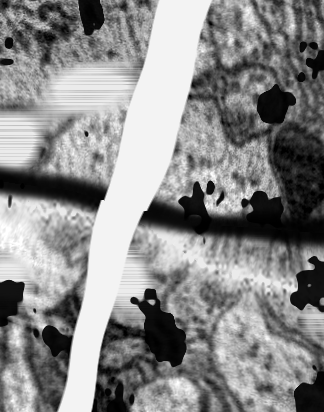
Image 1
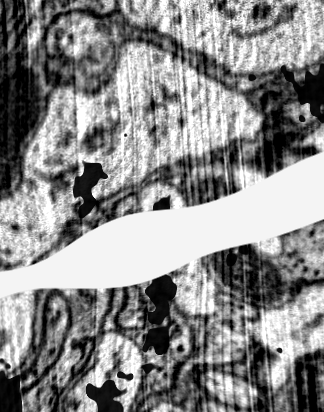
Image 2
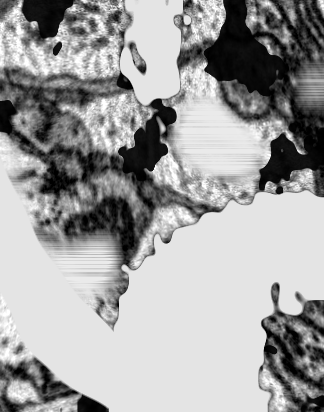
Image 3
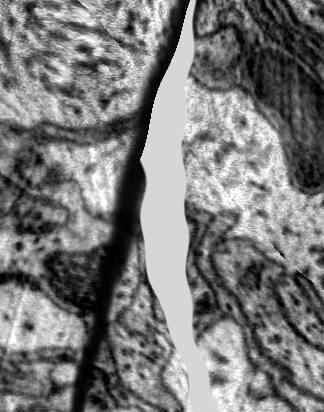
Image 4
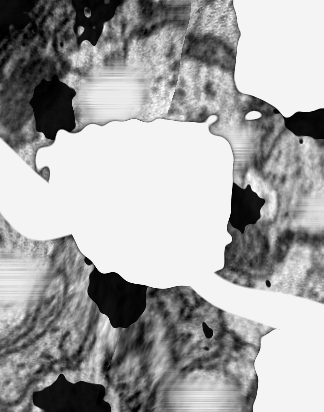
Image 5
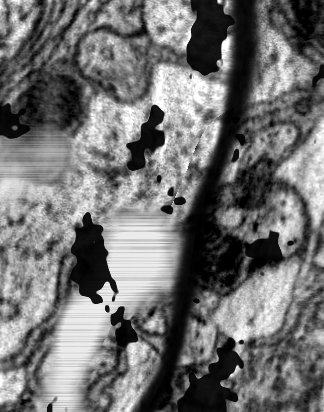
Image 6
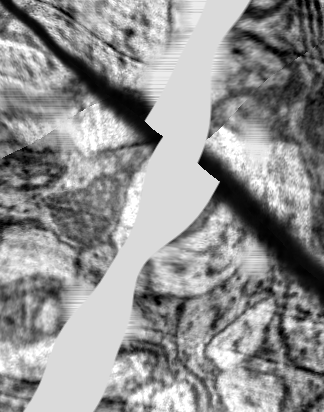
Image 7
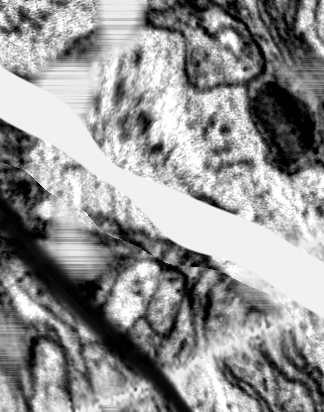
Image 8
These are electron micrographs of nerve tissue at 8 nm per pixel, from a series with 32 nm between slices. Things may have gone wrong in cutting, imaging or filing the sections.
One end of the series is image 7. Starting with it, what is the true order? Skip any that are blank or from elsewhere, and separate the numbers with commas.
7, 4, 3, 6, 2, 1, 8, 5

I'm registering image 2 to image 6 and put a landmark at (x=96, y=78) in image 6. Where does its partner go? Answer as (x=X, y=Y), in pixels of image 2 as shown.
(x=62, y=68)

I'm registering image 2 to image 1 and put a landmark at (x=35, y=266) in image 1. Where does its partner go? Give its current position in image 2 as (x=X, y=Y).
(x=289, y=318)

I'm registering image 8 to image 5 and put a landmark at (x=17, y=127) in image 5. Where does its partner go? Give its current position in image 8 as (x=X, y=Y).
(x=286, y=152)

